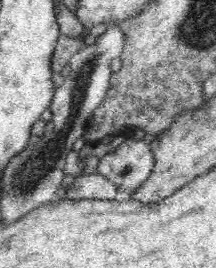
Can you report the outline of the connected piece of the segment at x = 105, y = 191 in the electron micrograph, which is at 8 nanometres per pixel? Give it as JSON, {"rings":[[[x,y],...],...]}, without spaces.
{"rings":[[[99,173],[97,174],[82,174],[78,179],[75,179],[66,190],[65,200],[81,200],[81,199],[99,199],[113,200],[117,194],[117,187],[113,182]]]}

